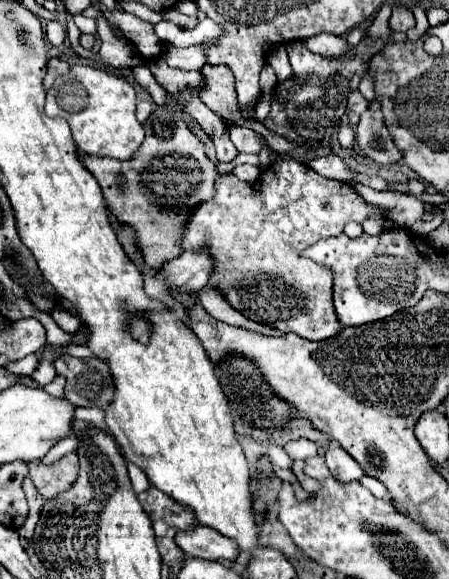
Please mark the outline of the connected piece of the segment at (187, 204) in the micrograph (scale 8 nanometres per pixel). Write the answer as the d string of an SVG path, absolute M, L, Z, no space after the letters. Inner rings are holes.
M174 69L174 87L166 81L160 83L166 93L176 99L176 103L160 105L150 113L148 121L144 123L146 139L132 159L116 161L110 157L104 159L80 153L82 163L102 187L102 193L108 201L108 211L116 215L120 223L128 223L136 229L136 243L144 255L146 265L152 269L160 269L166 259L182 253L182 227L188 221L192 207L214 195L214 163L206 157L202 141L192 133L190 123L184 117L186 111L180 107L180 99L200 97L202 83L204 75L200 71L180 69ZM120 173L126 177L122 187L116 179Z

